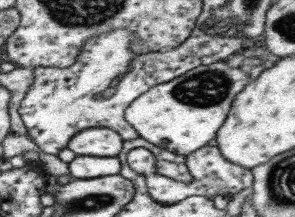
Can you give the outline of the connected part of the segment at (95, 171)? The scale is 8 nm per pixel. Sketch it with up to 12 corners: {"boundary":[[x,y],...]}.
{"boundary":[[79,156],[68,163],[75,179],[122,172],[118,156]]}

